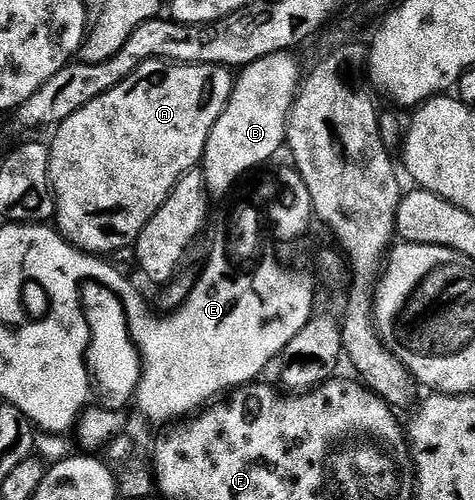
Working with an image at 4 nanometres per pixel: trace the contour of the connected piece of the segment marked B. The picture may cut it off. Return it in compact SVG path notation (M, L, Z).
M289 52L273 53L264 59L256 59L251 65L245 66L237 74L234 90L216 123L212 127L212 135L208 135L206 150L200 162L200 172L206 181L206 190L211 198L222 197L245 173L253 171L257 165L265 161L273 162L278 152L283 152L286 145L286 124L290 118L290 109L294 106L294 98L300 84L298 65Z

